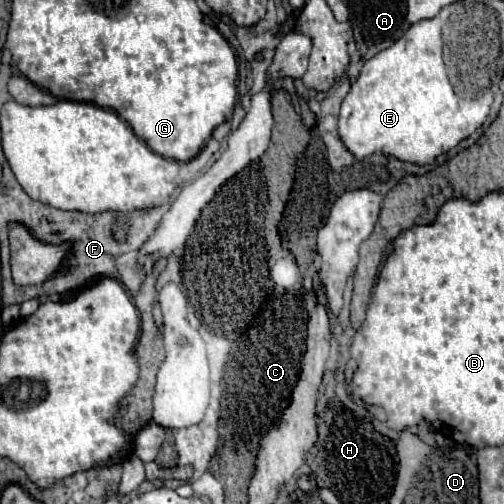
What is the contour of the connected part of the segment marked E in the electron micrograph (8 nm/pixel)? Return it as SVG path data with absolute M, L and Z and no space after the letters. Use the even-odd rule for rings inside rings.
M444 8L436 18L412 24L408 28L408 34L404 34L400 42L392 44L388 50L382 50L380 54L364 62L338 114L338 136L348 148L348 152L352 152L358 160L382 152L384 156L394 156L410 164L432 164L438 156L456 148L462 140L472 136L478 126L484 124L494 100L494 76L500 74L494 70L484 70L484 86L488 88L484 88L482 94L476 94L474 98L460 98L454 92L442 62L442 26L448 16L448 8Z

